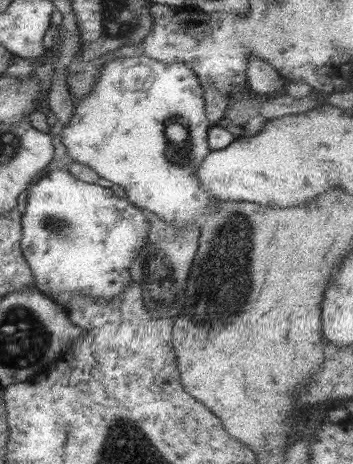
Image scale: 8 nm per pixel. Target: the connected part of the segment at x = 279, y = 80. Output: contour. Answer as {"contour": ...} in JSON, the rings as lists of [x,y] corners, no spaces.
{"contour":[[[248,56],[245,69],[248,89],[260,99],[284,93],[285,81],[278,72],[256,56]]]}

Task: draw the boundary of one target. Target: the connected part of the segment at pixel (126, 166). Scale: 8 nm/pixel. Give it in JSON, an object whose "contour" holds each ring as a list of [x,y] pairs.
{"contour":[[[121,56],[121,58],[112,58],[111,62],[103,66],[101,70],[101,76],[96,76],[96,83],[90,94],[85,95],[80,100],[75,101],[74,115],[71,117],[69,124],[65,124],[60,133],[60,142],[65,147],[66,153],[71,160],[88,166],[89,169],[99,178],[103,178],[123,189],[125,193],[125,199],[133,207],[141,210],[148,210],[153,212],[159,220],[166,222],[169,226],[175,228],[184,228],[184,226],[190,226],[195,224],[197,218],[202,214],[209,214],[215,209],[215,198],[211,196],[210,192],[204,191],[201,188],[201,184],[197,182],[195,178],[195,171],[202,163],[204,156],[209,154],[209,147],[206,141],[206,134],[210,127],[210,121],[206,117],[204,111],[204,101],[206,96],[204,95],[203,88],[198,83],[194,72],[188,66],[181,64],[180,62],[174,62],[173,64],[163,64],[158,60],[147,58],[146,56]]]}

